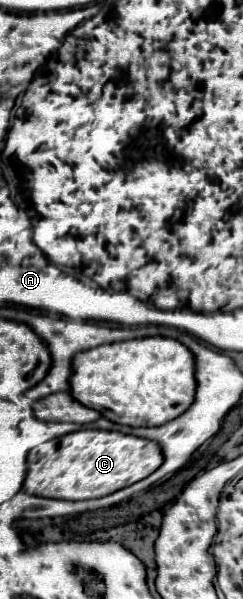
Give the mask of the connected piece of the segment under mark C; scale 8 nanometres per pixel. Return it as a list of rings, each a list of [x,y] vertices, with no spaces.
[[[81,429],[47,441],[29,453],[29,473],[23,483],[23,491],[69,501],[105,497],[151,475],[159,469],[163,460],[161,447],[155,441],[119,431]]]

